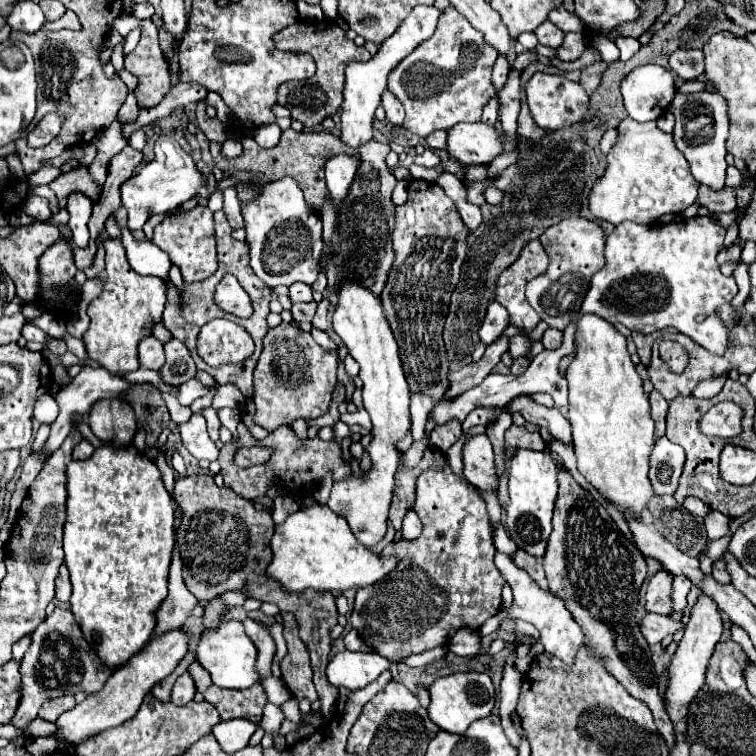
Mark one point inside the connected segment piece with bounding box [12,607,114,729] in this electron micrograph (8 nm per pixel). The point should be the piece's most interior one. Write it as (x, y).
(58, 662)

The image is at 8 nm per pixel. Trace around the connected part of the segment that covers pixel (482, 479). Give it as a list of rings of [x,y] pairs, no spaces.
[[[474,435],[464,445],[464,475],[482,491],[498,491],[494,449],[486,435]]]

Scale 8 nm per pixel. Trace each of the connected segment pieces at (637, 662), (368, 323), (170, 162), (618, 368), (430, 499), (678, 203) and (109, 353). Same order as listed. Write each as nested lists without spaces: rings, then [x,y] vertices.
[[[558,471],[558,483],[560,491],[552,519],[554,531],[542,559],[550,591],[564,601],[574,621],[582,627],[588,651],[604,661],[606,671],[614,675],[632,697],[648,703],[658,731],[668,747],[672,747],[672,723],[658,691],[658,675],[650,659],[650,647],[636,621],[638,593],[646,579],[644,555],[620,533],[604,501],[580,487],[570,471]]]
[[[358,283],[342,285],[338,293],[338,305],[334,311],[332,325],[334,325],[334,331],[342,337],[350,355],[360,365],[360,379],[364,381],[364,387],[362,387],[364,407],[370,413],[372,431],[374,431],[374,439],[368,447],[374,469],[362,471],[358,465],[352,467],[354,469],[352,477],[344,481],[334,481],[332,493],[326,505],[336,515],[342,515],[348,521],[354,537],[360,543],[364,543],[366,547],[374,547],[386,535],[394,473],[400,461],[400,451],[396,449],[394,443],[402,439],[410,429],[410,411],[408,411],[410,388],[404,379],[396,339],[388,327],[388,321],[384,317],[378,297],[374,297],[368,289],[360,287]]]
[[[168,135],[156,139],[156,157],[142,169],[140,175],[122,183],[122,205],[128,209],[128,229],[136,231],[152,213],[166,213],[180,203],[192,199],[198,187],[206,185],[206,177],[196,169],[192,157]]]
[[[582,315],[578,319],[576,359],[568,367],[566,379],[570,385],[568,419],[572,425],[572,443],[578,457],[578,471],[610,507],[622,515],[630,513],[632,519],[640,519],[642,509],[654,495],[648,479],[650,453],[654,447],[654,421],[650,417],[650,403],[642,389],[642,379],[626,351],[626,339],[612,325],[608,325],[608,321],[596,315]]]
[[[444,465],[440,471],[428,469],[418,477],[416,505],[413,510],[424,523],[422,535],[414,541],[390,543],[382,551],[384,557],[394,553],[400,555],[400,563],[396,571],[388,575],[388,579],[356,591],[354,611],[350,615],[350,625],[376,647],[376,653],[388,657],[390,661],[398,661],[402,657],[408,657],[410,653],[422,653],[438,645],[448,645],[462,625],[478,629],[488,617],[496,615],[502,609],[500,591],[504,587],[504,577],[492,563],[496,547],[492,545],[490,519],[486,513],[486,503],[476,495],[476,491],[458,475],[454,475],[448,465]]]
[[[630,117],[616,125],[618,139],[606,157],[604,175],[598,177],[588,195],[590,213],[612,225],[630,219],[650,225],[668,213],[682,213],[698,197],[700,183],[692,177],[686,157],[674,147],[672,135],[660,131],[656,121],[638,123]]]
[[[108,239],[106,247],[106,277],[102,293],[90,301],[88,317],[90,327],[82,335],[86,353],[100,367],[108,369],[112,375],[126,375],[136,371],[138,365],[138,343],[140,339],[152,335],[152,325],[162,321],[162,311],[166,305],[166,287],[160,277],[138,275],[126,261],[126,251],[122,241]]]

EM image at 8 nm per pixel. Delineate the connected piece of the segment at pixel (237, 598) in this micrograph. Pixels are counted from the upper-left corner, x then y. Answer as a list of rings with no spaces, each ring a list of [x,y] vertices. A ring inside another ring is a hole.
[[[241,591],[227,592],[221,598],[227,605],[232,607],[243,606],[248,599],[246,594]]]

